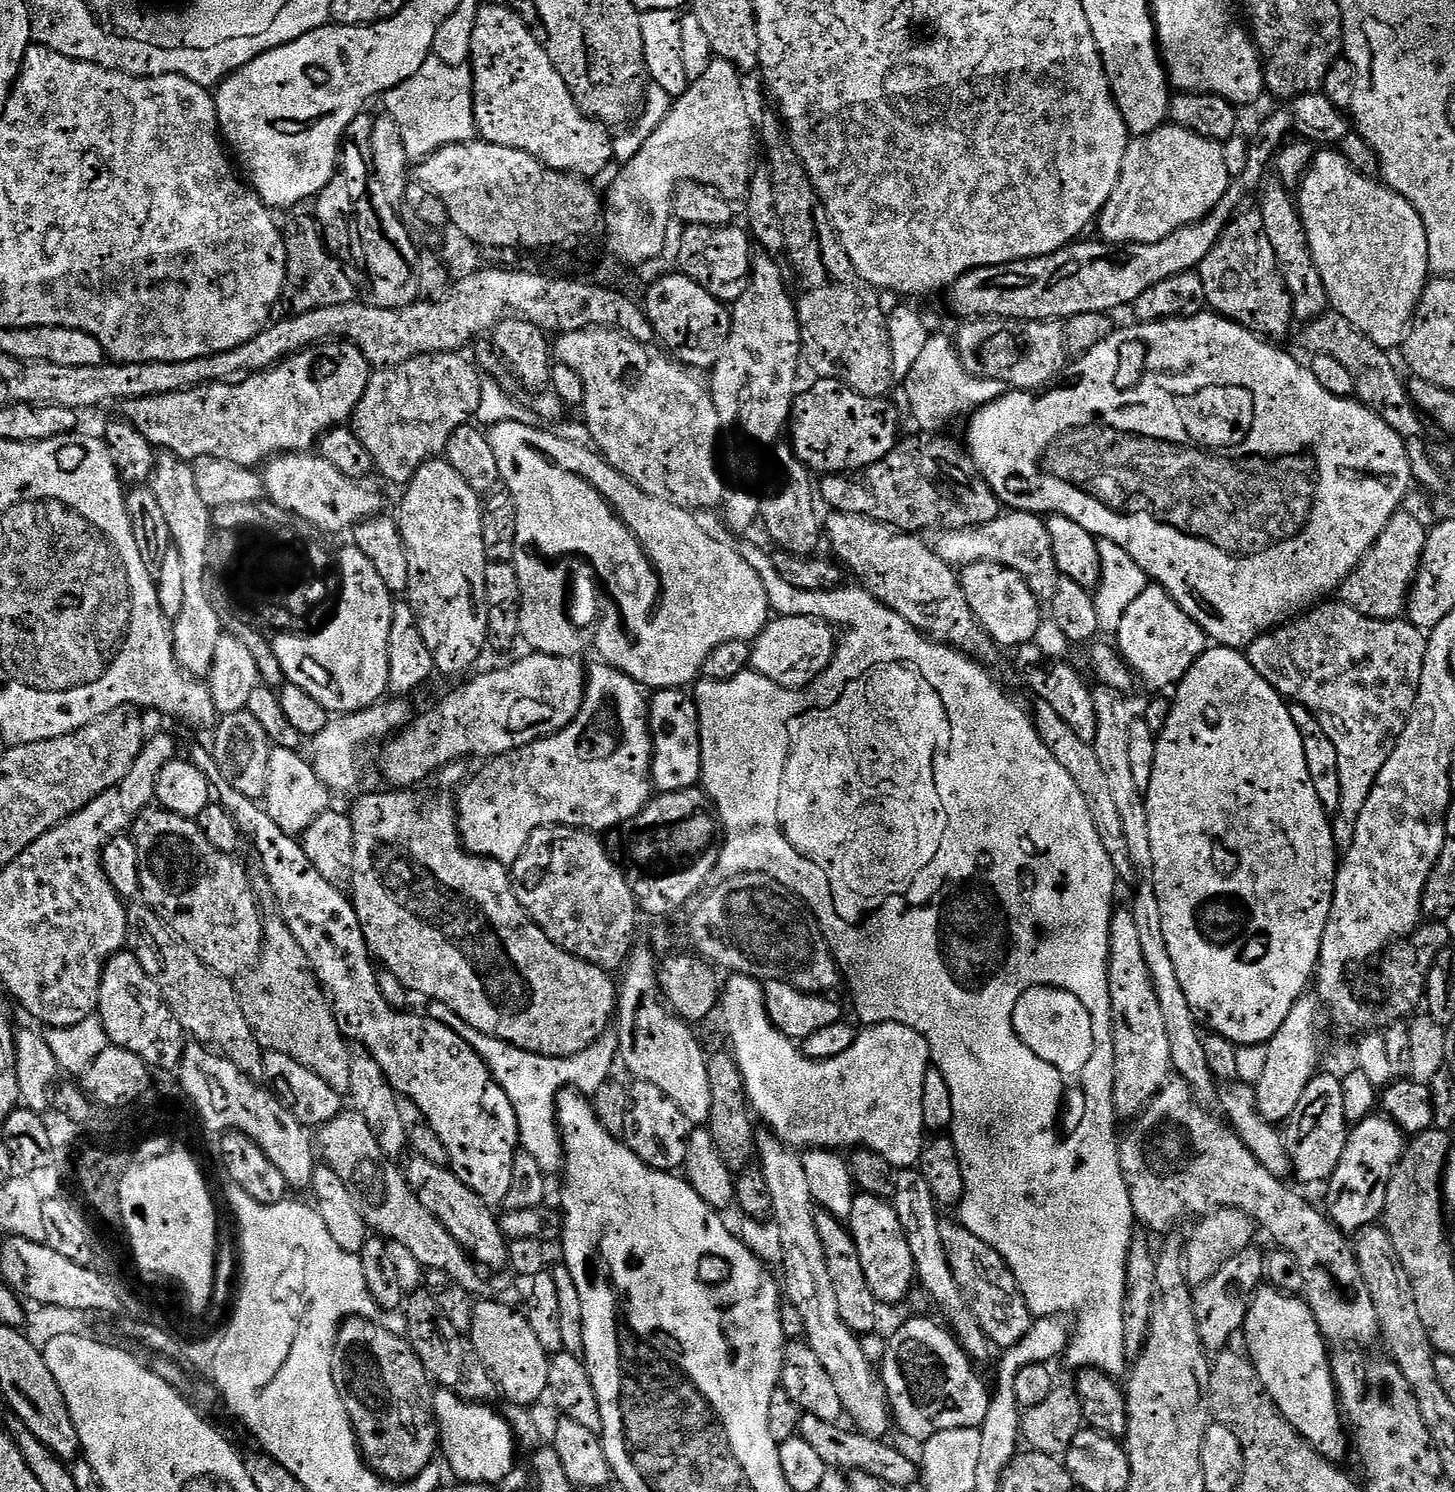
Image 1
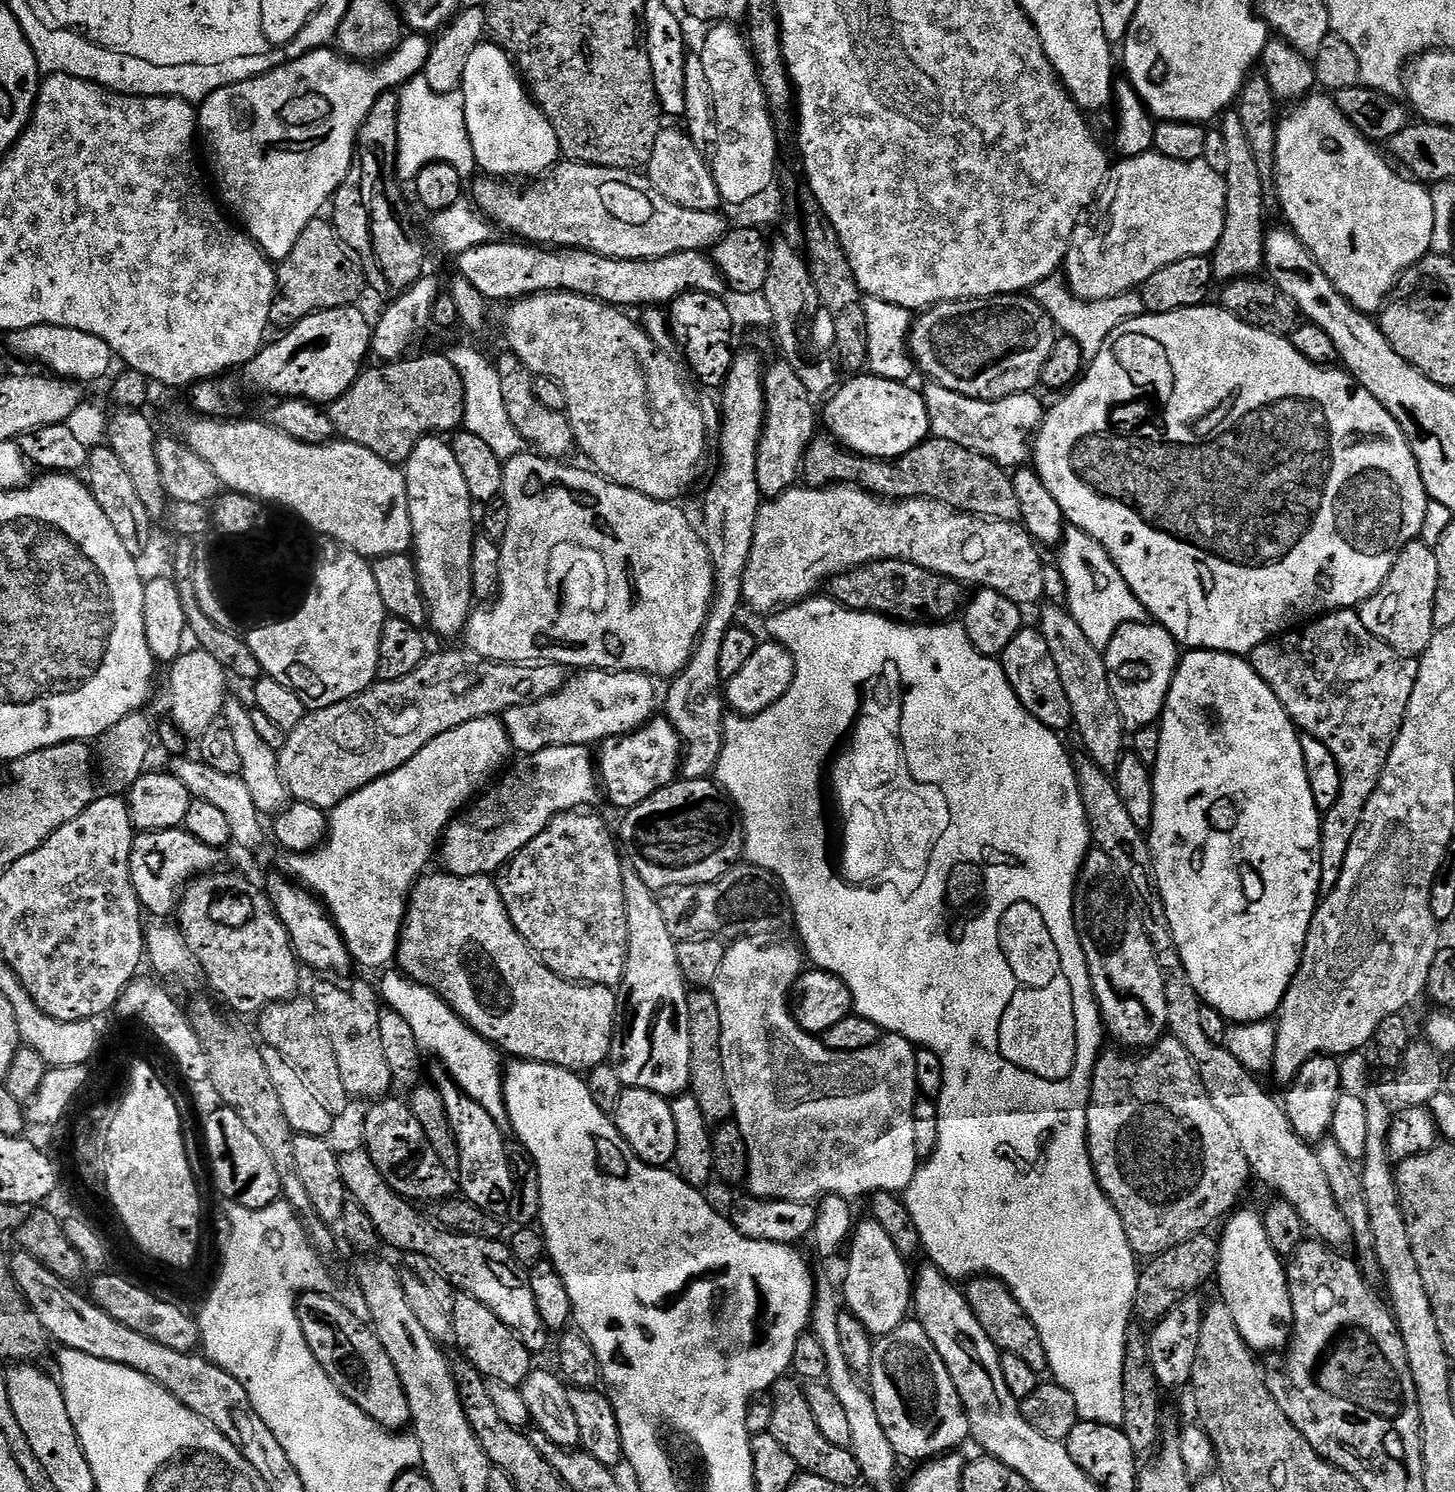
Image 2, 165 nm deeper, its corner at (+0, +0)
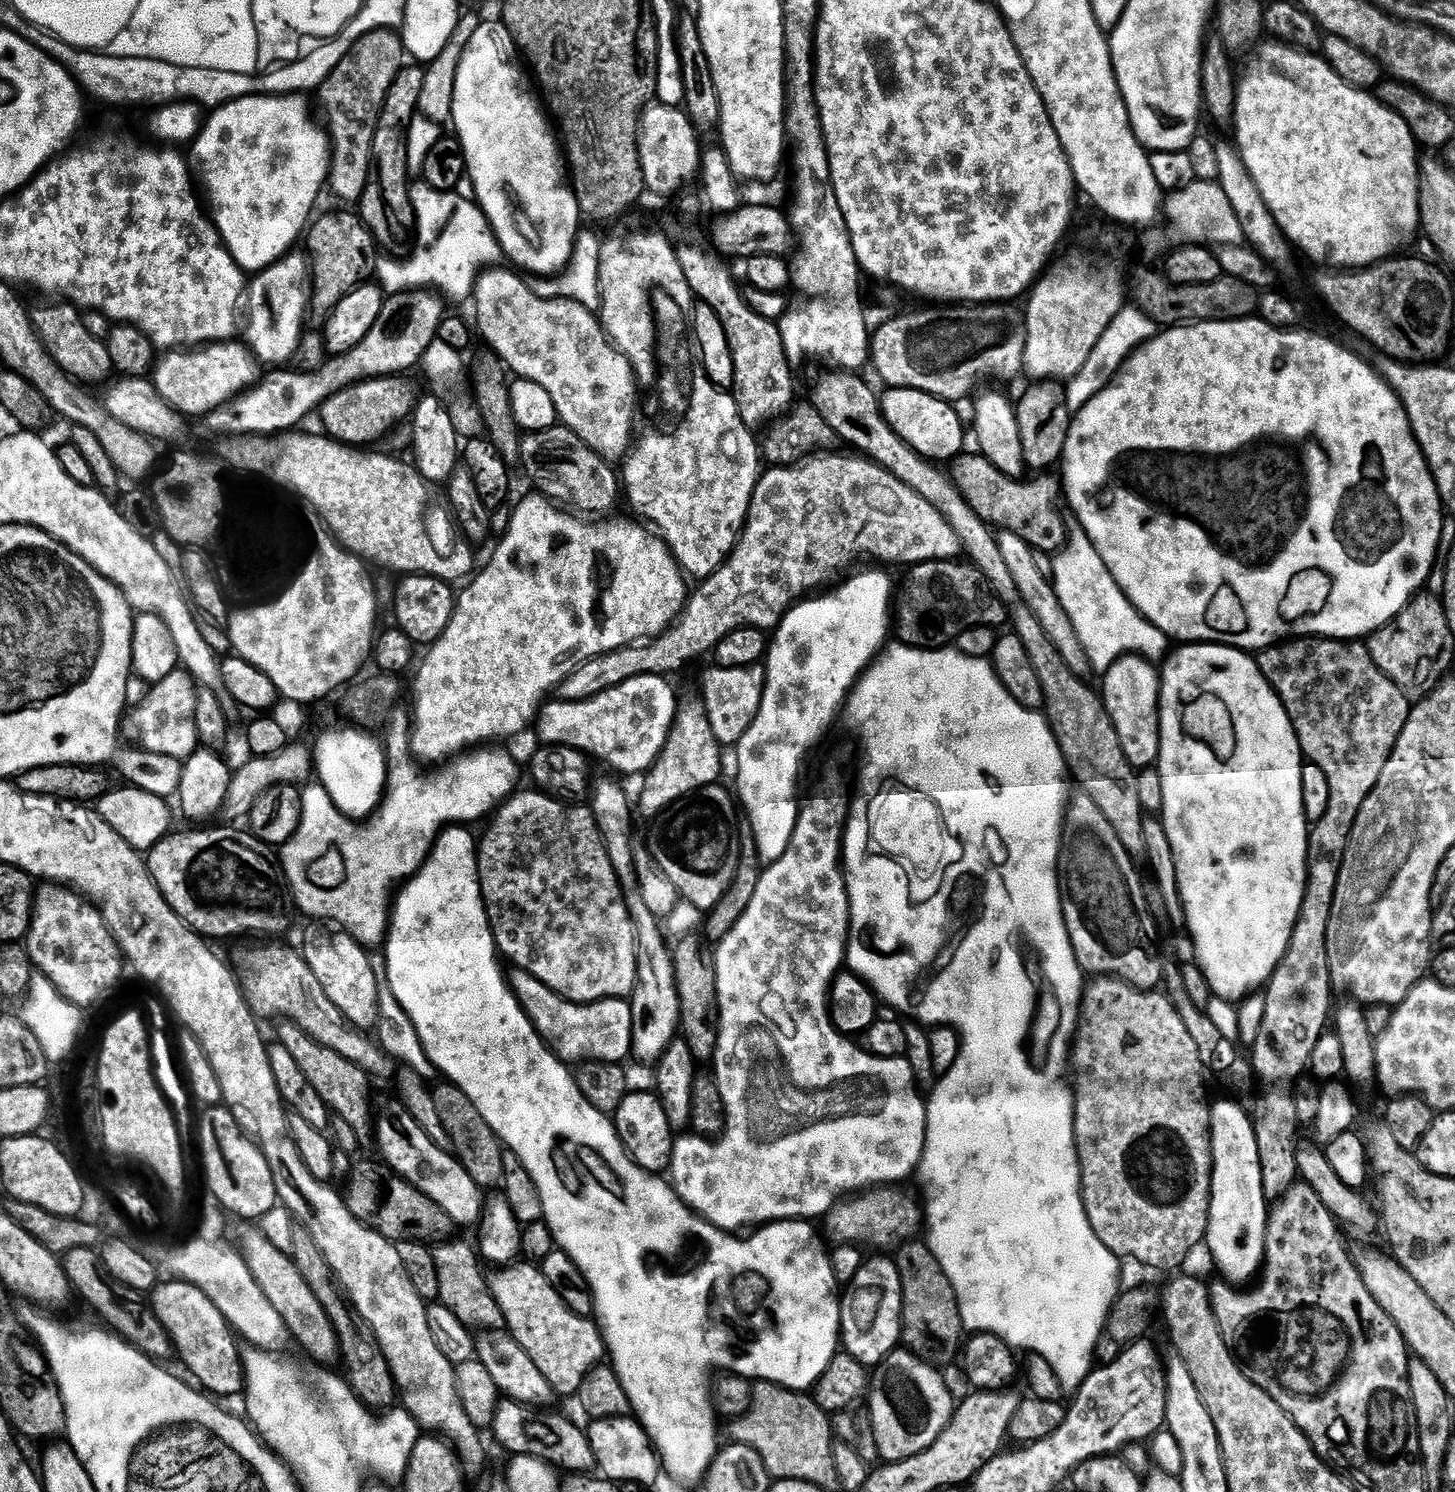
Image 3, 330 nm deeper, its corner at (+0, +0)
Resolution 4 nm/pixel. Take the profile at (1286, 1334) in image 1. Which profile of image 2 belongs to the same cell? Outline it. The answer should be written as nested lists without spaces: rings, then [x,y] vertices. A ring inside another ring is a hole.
[[[1233,1211],[1223,1221],[1224,1233],[1218,1236],[1215,1279],[1220,1280],[1219,1299],[1230,1310],[1230,1318],[1234,1318],[1234,1326],[1253,1353],[1272,1352],[1275,1348],[1283,1349],[1290,1340],[1292,1299],[1288,1294],[1286,1264],[1267,1241],[1263,1215],[1259,1211],[1257,1213],[1240,1211]]]

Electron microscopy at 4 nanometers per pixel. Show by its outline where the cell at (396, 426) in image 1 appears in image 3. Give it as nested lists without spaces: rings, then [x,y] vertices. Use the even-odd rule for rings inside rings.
[[[404,374],[394,376],[378,376],[375,380],[362,380],[351,384],[346,390],[334,394],[318,409],[318,417],[324,423],[323,431],[331,439],[338,440],[349,446],[372,446],[375,440],[380,440],[391,428],[407,421],[416,411],[418,395],[416,384]]]

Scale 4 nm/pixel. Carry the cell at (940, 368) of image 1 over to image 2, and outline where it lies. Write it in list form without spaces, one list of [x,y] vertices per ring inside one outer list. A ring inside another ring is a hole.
[[[935,382],[926,386],[922,395],[931,422],[931,435],[935,439],[966,446],[1003,468],[1018,468],[1031,459],[1030,439],[1046,415],[1045,405],[1042,406],[1035,393],[1020,393],[988,401],[971,399]]]

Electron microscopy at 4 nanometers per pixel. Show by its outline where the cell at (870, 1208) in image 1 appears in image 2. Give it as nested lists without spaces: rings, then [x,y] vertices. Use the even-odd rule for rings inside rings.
[[[865,1218],[861,1224],[859,1221],[855,1225],[847,1252],[848,1269],[844,1272],[844,1292],[842,1288],[842,1300],[846,1308],[848,1303],[847,1311],[855,1316],[869,1336],[879,1338],[890,1334],[909,1319],[913,1307],[914,1282],[904,1265],[907,1264],[905,1257],[901,1256],[894,1242],[890,1242],[890,1234],[886,1234],[877,1220],[871,1218]]]

